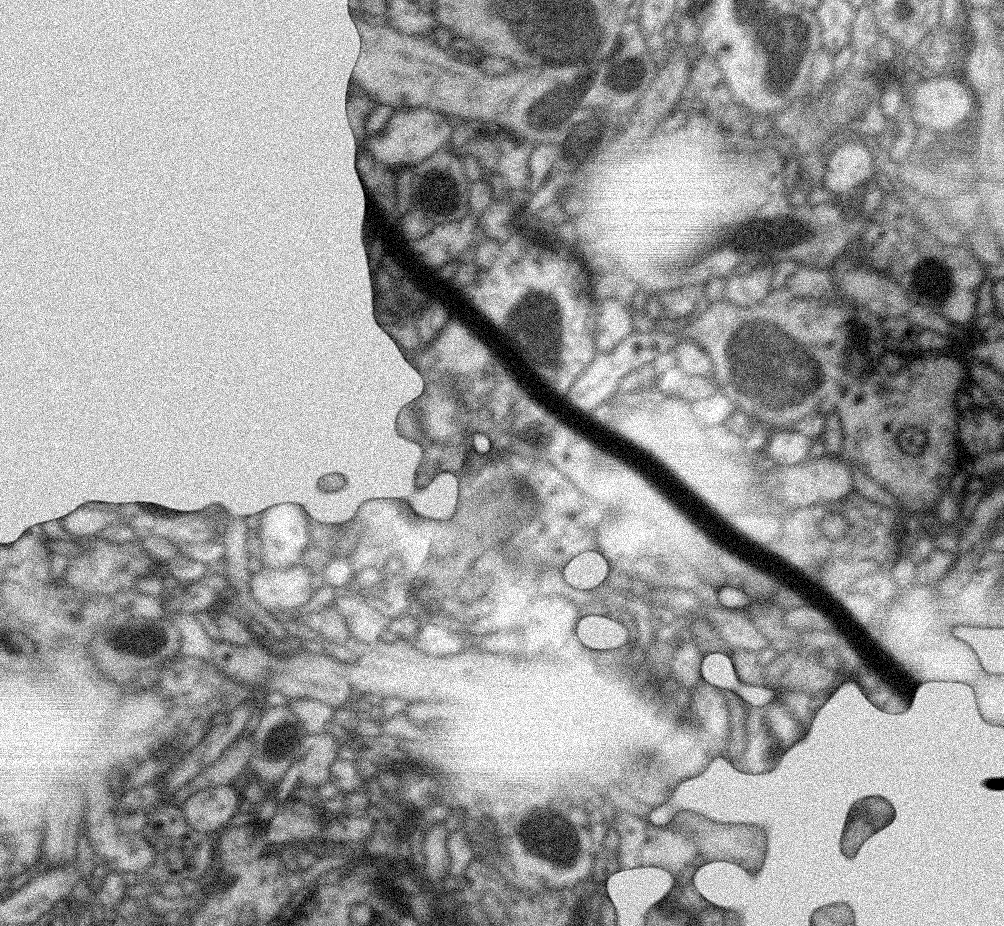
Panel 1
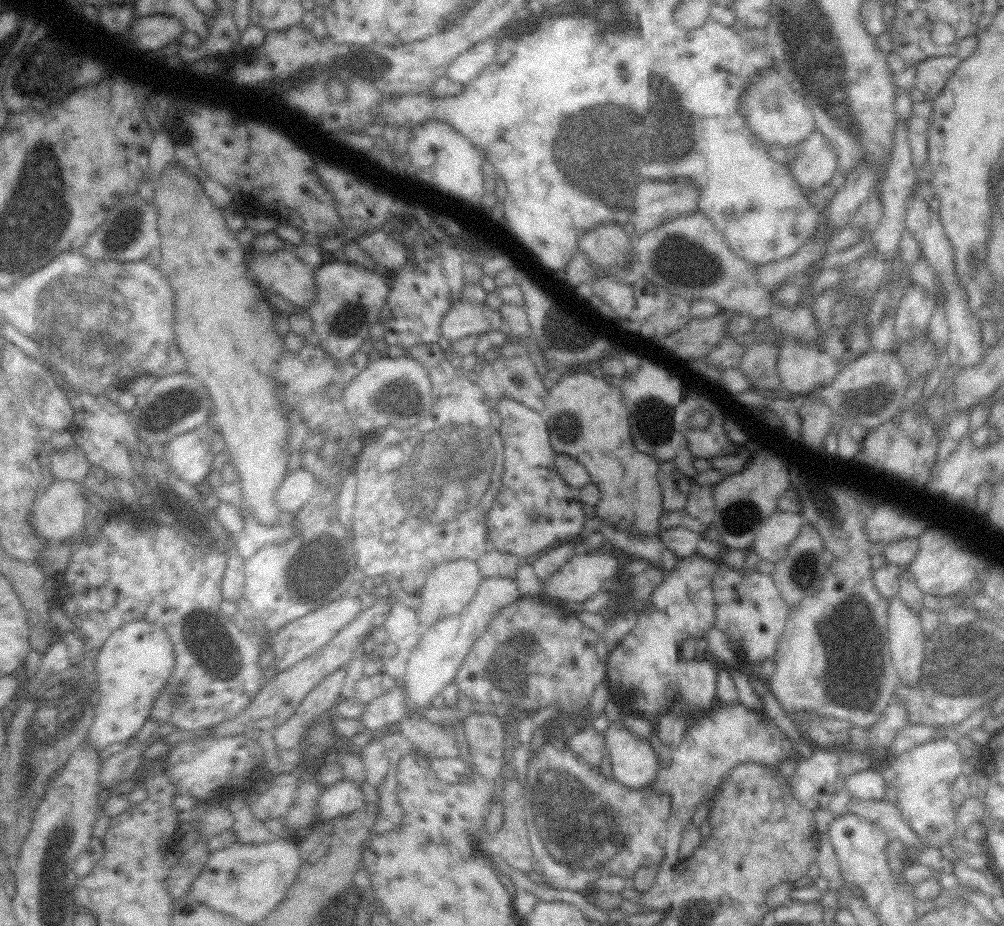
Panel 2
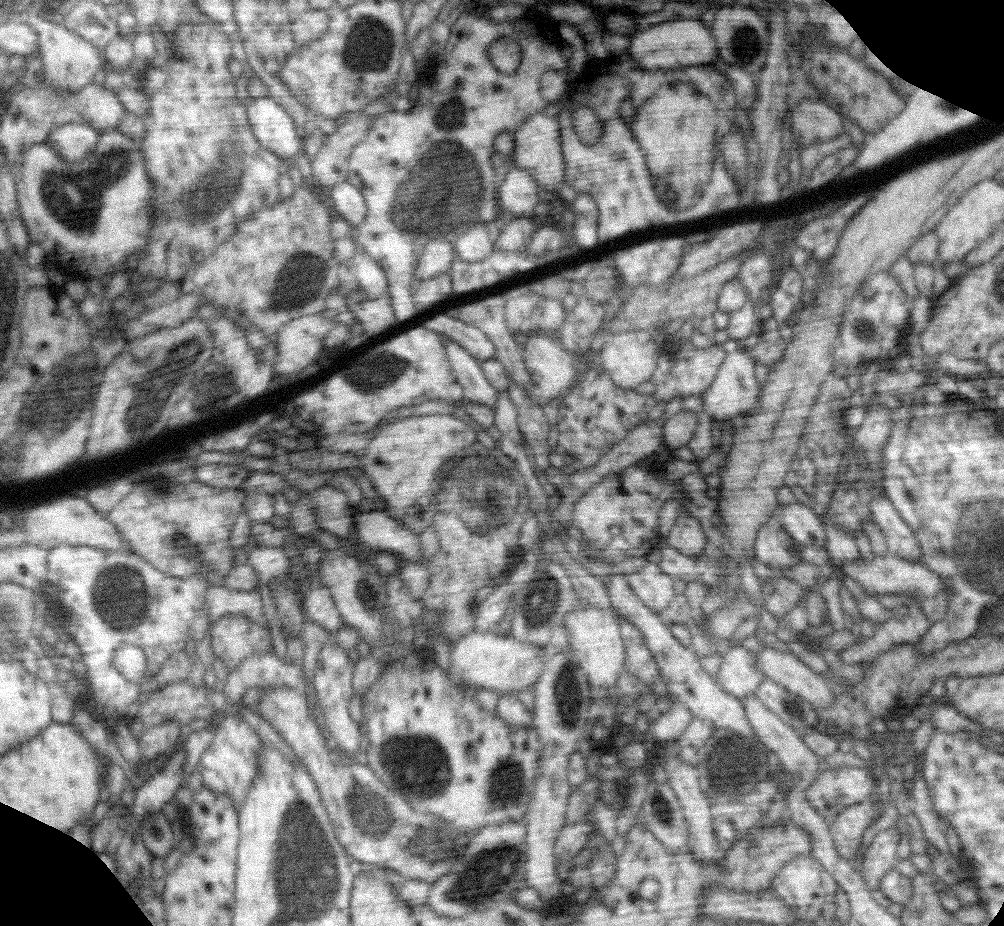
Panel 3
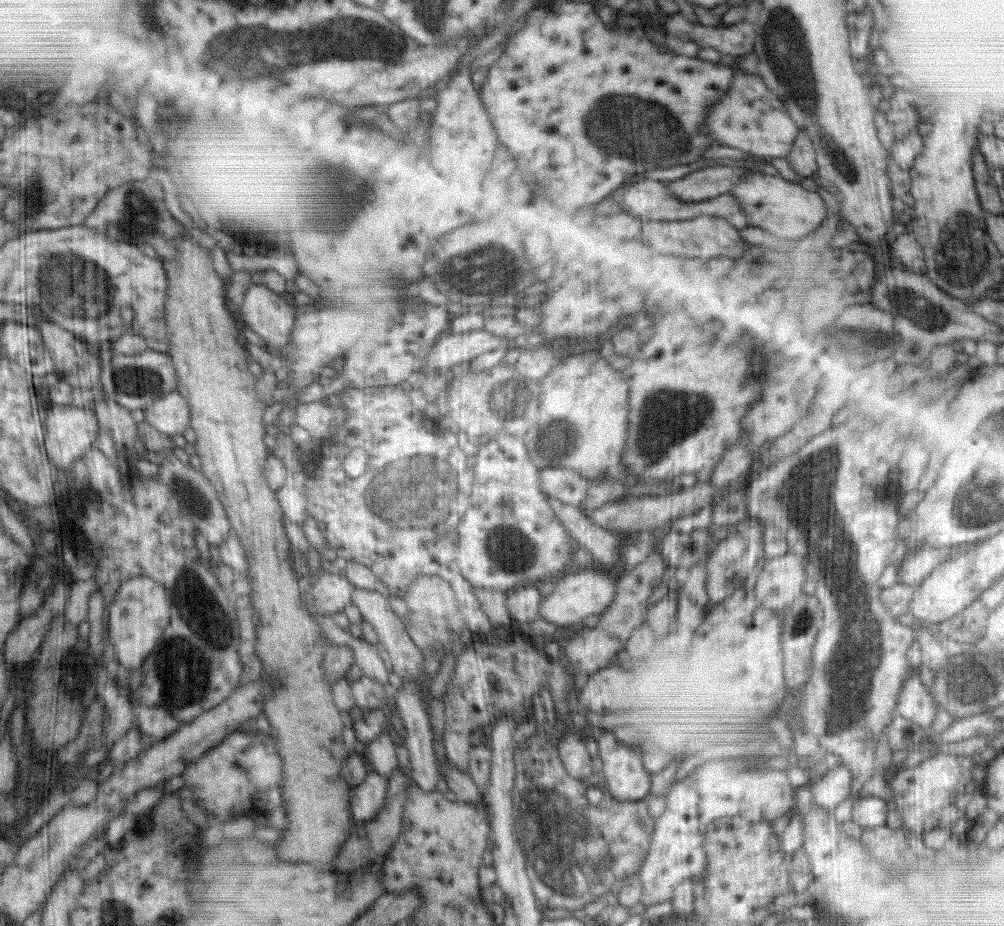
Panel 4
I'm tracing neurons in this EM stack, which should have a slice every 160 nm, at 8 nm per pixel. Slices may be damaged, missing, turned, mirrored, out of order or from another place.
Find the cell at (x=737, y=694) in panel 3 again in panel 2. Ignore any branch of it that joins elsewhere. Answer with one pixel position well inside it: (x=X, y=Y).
(x=189, y=454)

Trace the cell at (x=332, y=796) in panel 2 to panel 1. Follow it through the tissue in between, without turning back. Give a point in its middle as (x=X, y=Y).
(x=707, y=698)

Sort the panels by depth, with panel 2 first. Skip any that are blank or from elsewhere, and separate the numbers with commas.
2, 4, 1, 3

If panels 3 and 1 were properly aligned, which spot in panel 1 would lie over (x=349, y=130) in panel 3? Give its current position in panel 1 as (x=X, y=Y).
(x=842, y=263)

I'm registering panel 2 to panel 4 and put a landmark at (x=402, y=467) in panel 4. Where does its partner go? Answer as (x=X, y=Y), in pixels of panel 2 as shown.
(x=439, y=446)

